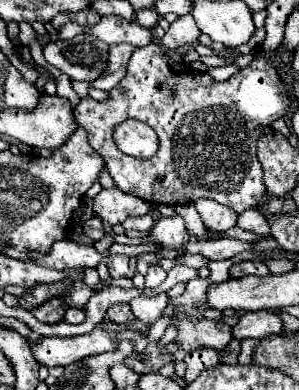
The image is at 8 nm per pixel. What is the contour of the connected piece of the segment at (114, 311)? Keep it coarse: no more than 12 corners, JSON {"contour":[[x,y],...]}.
{"contour":[[114,304],[106,318],[118,324],[130,324],[134,314],[130,304]]}

